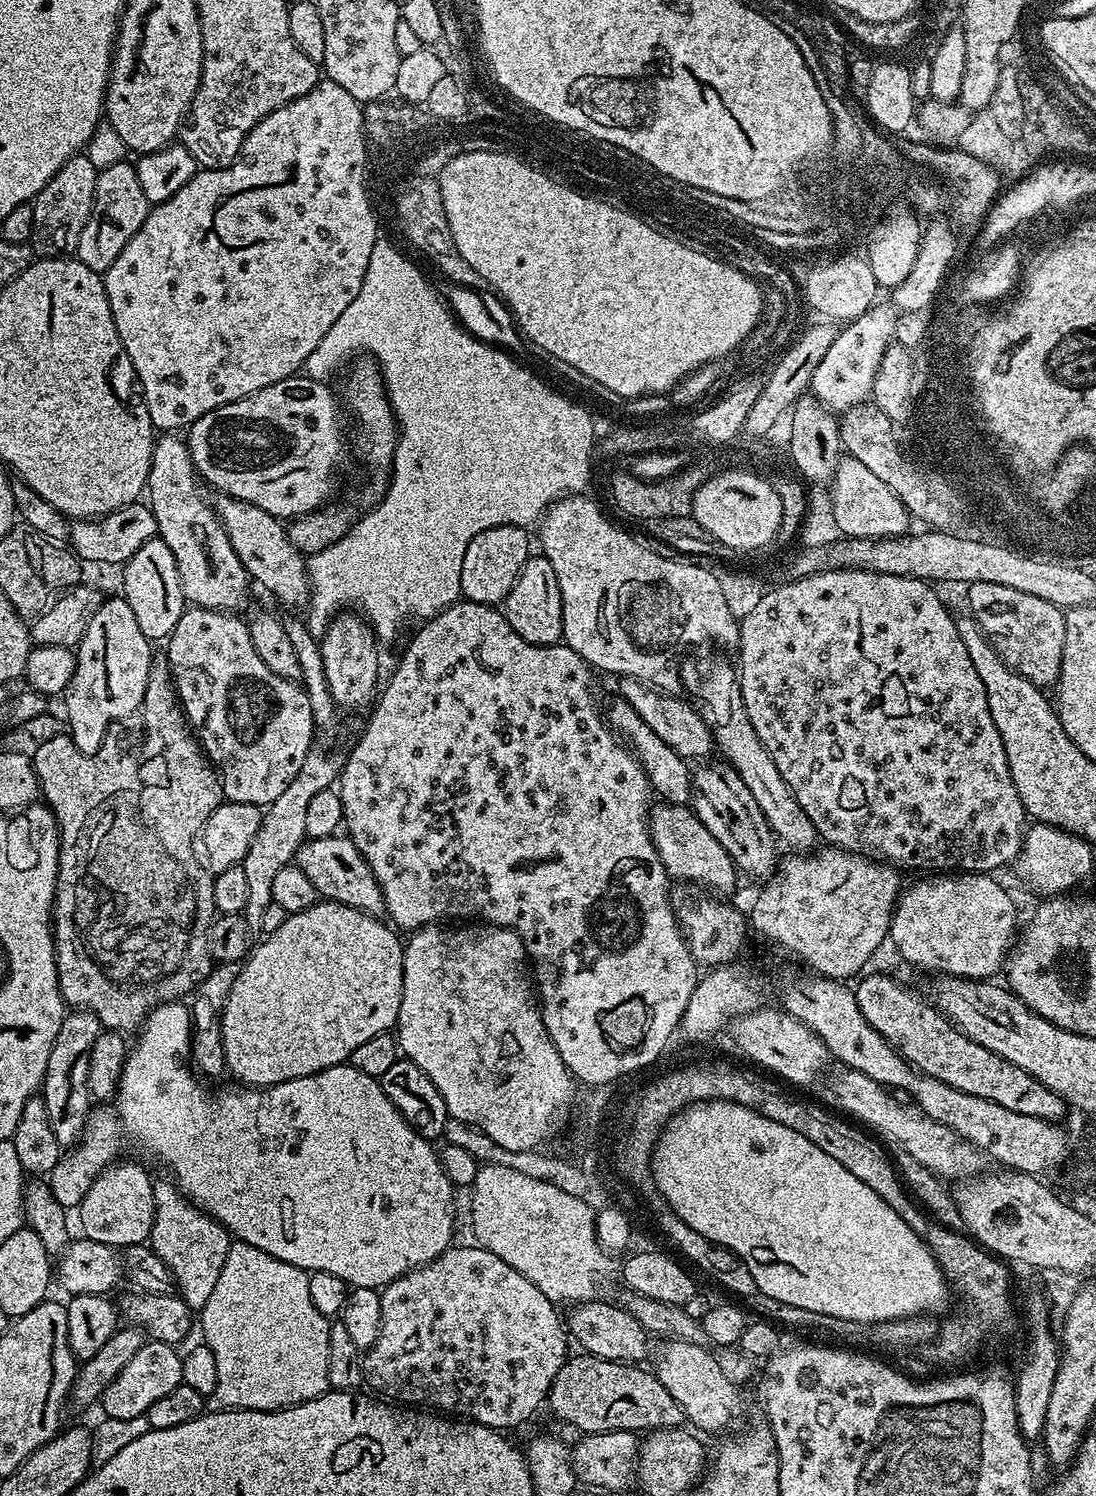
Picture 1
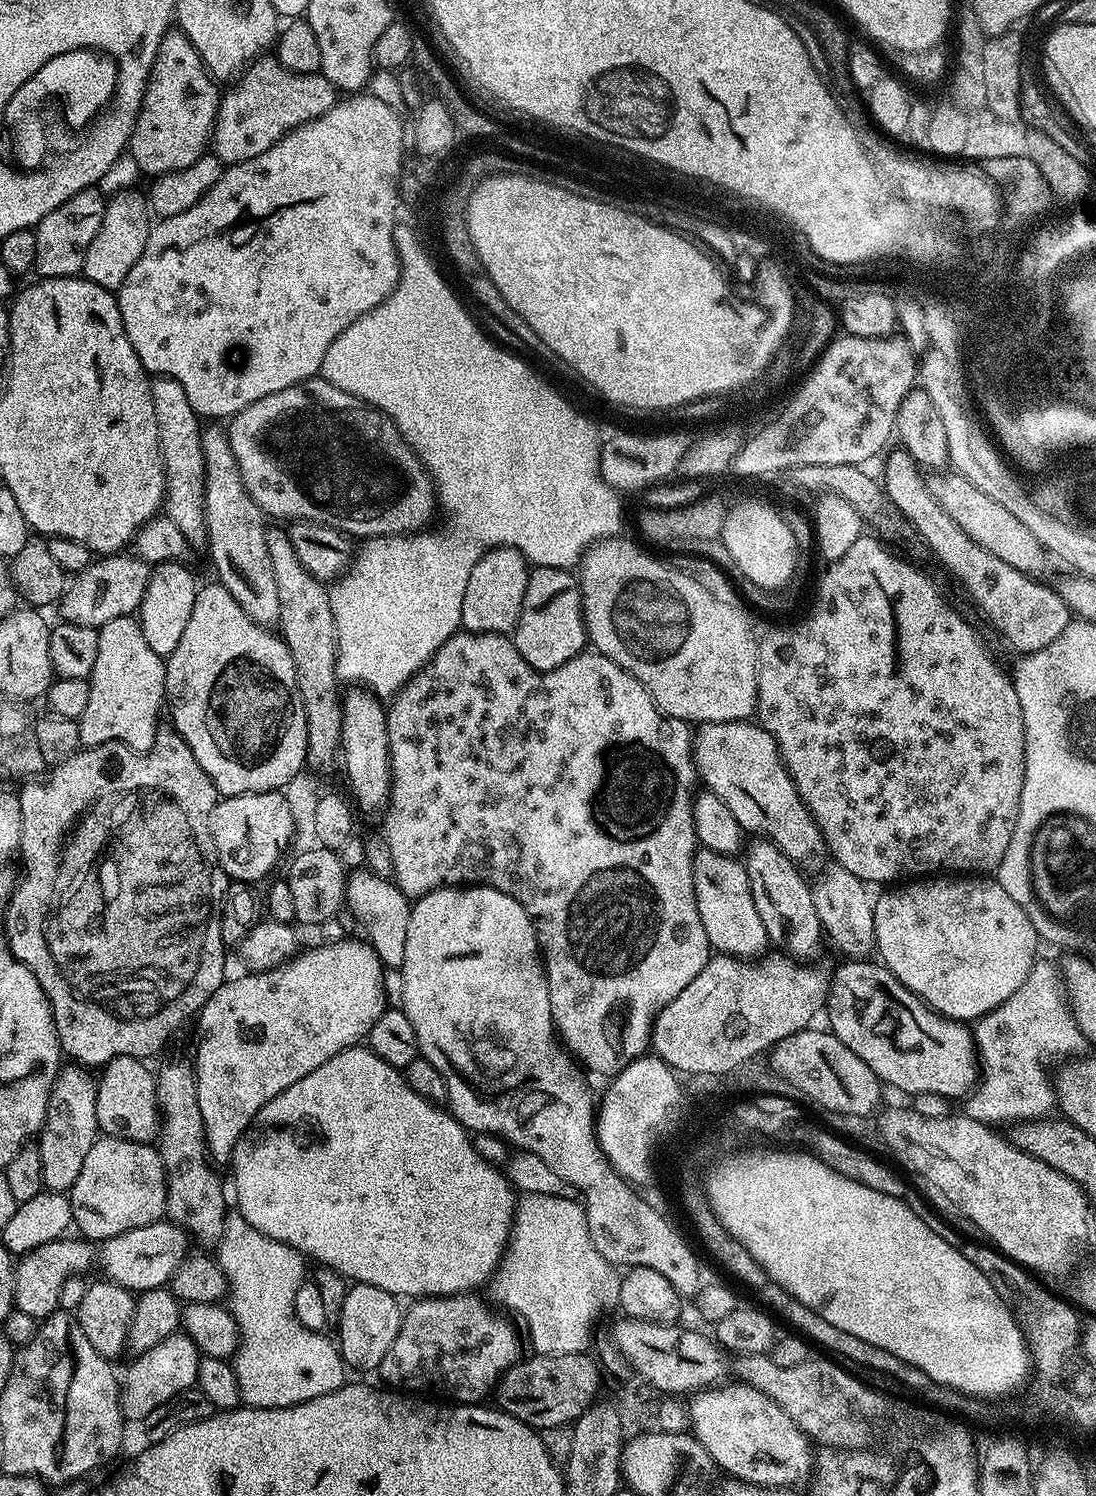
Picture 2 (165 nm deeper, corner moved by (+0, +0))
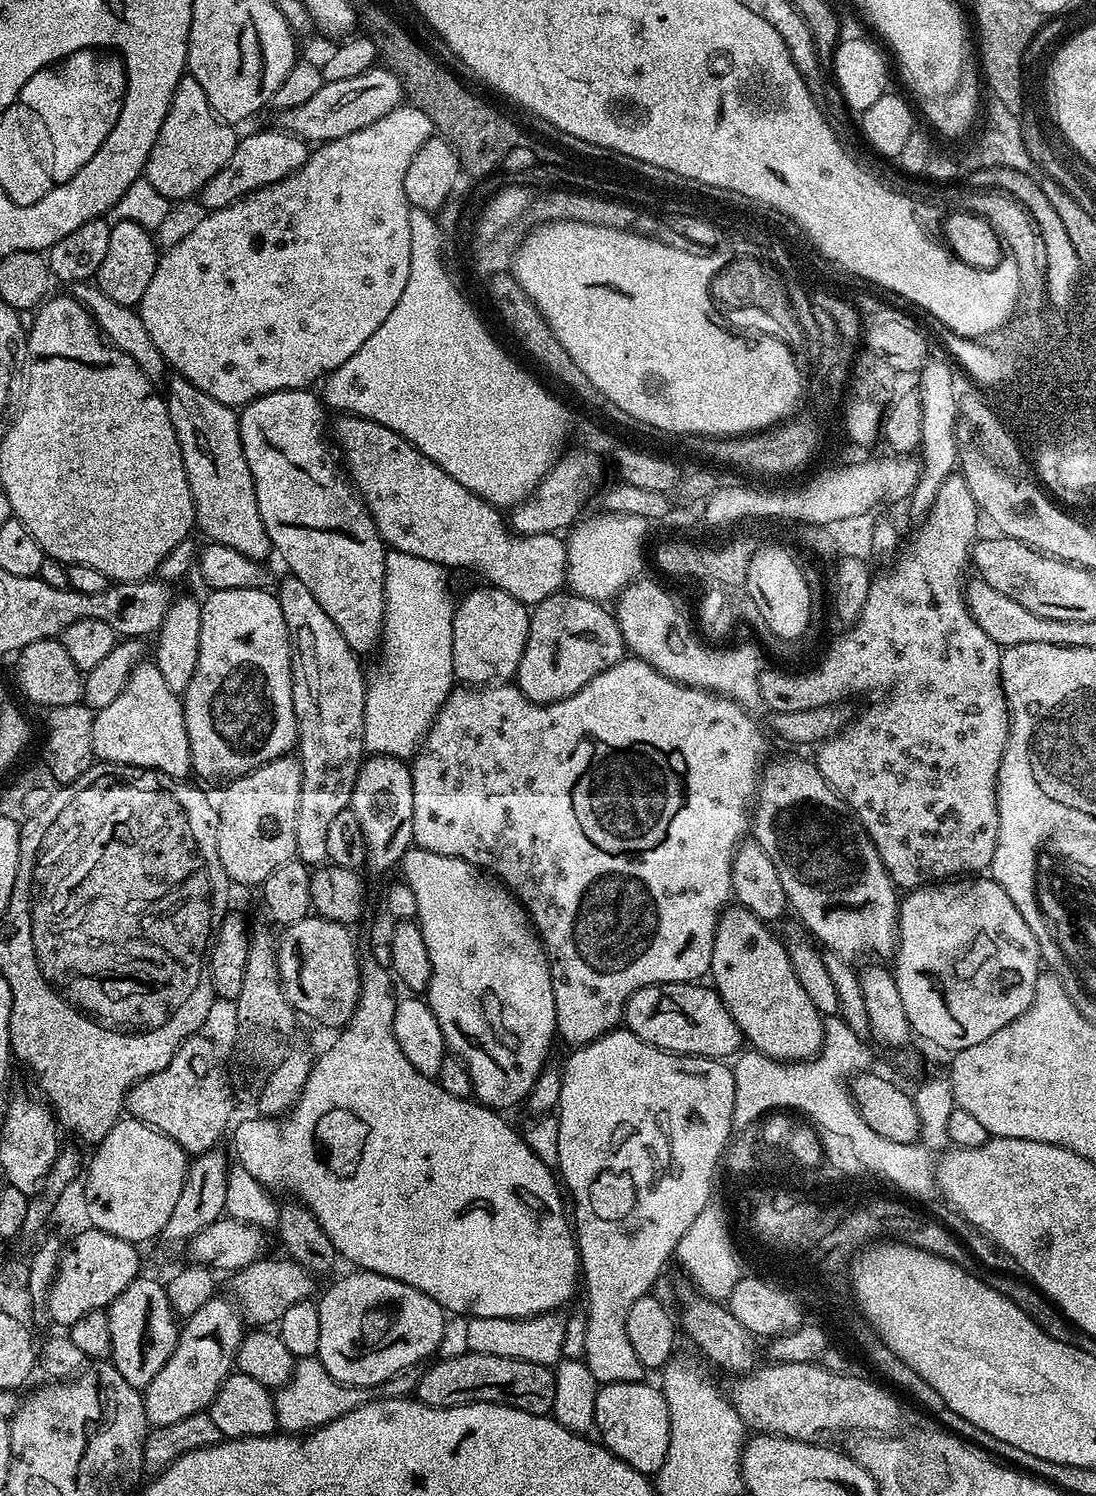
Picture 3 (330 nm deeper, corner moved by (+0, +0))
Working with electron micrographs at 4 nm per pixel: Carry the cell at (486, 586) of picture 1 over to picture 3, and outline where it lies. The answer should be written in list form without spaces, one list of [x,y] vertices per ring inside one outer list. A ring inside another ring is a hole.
[[[484,586],[476,588],[464,601],[455,605],[452,614],[452,674],[461,685],[487,686],[508,682],[515,677],[528,637],[529,605],[518,602],[506,590]]]

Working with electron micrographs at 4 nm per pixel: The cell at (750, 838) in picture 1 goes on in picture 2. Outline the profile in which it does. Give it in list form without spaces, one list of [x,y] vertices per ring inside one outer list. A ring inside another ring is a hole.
[[[760,838],[756,845],[747,851],[746,867],[750,878],[750,890],[754,894],[754,906],[758,909],[758,918],[762,918],[762,926],[766,926],[766,934],[773,945],[781,948],[796,962],[812,962],[826,944],[824,927],[818,918],[818,910],[814,910],[812,897],[813,885],[804,881],[799,872],[797,861],[775,844]]]

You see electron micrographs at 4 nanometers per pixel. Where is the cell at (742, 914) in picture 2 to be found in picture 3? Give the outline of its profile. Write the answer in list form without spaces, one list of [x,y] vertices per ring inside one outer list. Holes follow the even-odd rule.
[[[725,908],[714,934],[710,980],[740,1027],[743,1039],[747,1043],[749,1040],[755,1051],[785,1062],[811,1060],[826,1043],[826,1020],[802,990],[802,982],[790,966],[785,941],[768,928],[750,910]]]

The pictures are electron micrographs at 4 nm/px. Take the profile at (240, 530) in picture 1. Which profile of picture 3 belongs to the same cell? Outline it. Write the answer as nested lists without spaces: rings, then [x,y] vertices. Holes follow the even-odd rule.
[[[291,574],[280,584],[278,599],[282,618],[286,618],[288,638],[292,642],[292,697],[296,715],[298,759],[302,770],[302,794],[298,798],[298,822],[294,830],[296,856],[304,864],[320,866],[328,860],[326,830],[335,816],[349,811],[354,794],[354,782],[360,765],[366,759],[364,746],[364,711],[366,710],[366,672],[360,669],[361,657],[342,638],[342,630],[330,622],[330,614],[318,606],[318,597],[306,590],[306,585]]]

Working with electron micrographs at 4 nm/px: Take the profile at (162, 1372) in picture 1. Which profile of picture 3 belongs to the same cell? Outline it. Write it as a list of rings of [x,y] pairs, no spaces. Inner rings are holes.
[[[220,1294],[213,1295],[206,1306],[194,1310],[194,1314],[183,1321],[174,1354],[170,1354],[166,1366],[158,1370],[154,1382],[142,1390],[146,1418],[152,1428],[182,1422],[182,1418],[190,1418],[190,1414],[208,1409],[222,1382],[233,1371],[236,1351],[246,1335],[246,1324],[239,1307],[228,1300],[223,1300]]]

